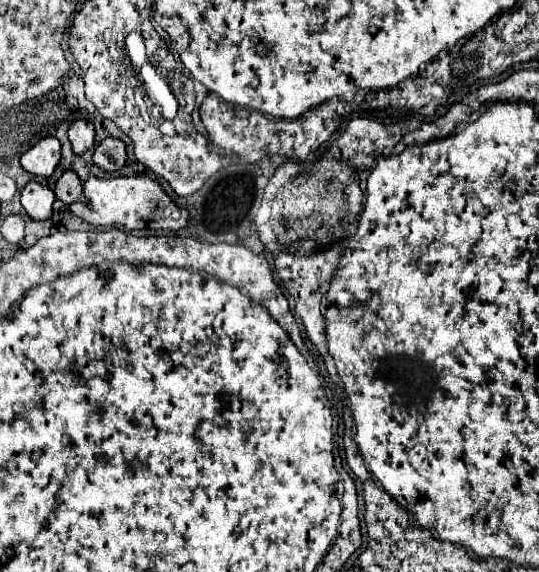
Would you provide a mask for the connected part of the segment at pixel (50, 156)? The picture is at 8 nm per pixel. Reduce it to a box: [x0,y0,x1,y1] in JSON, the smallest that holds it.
[21,137,61,177]

